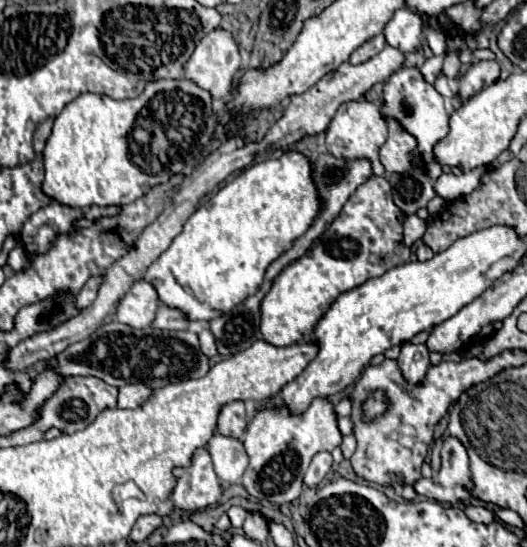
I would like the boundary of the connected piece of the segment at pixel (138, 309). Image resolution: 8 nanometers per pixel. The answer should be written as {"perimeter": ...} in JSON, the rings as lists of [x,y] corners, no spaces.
{"perimeter":[[[138,281],[132,285],[132,289],[126,293],[126,297],[120,301],[116,319],[134,329],[148,327],[148,325],[152,325],[152,321],[156,317],[158,305],[160,305],[160,301],[158,301],[156,289],[146,281]]]}

